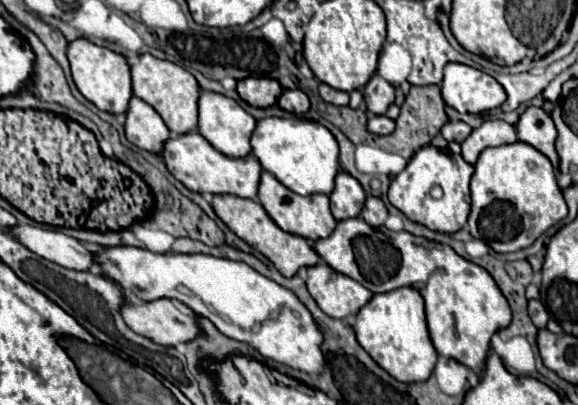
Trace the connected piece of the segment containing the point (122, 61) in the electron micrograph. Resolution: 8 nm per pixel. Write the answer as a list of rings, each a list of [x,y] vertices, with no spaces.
[[[80,38],[68,44],[68,60],[72,66],[72,78],[78,90],[84,94],[84,98],[88,98],[100,110],[110,114],[128,112],[128,102],[132,98],[132,78],[130,78],[130,66],[122,54],[116,54],[108,48],[100,48]]]

